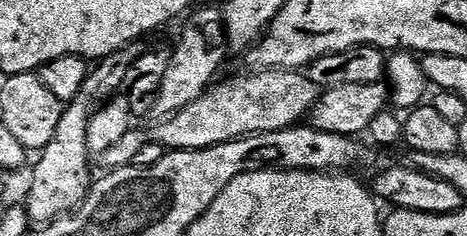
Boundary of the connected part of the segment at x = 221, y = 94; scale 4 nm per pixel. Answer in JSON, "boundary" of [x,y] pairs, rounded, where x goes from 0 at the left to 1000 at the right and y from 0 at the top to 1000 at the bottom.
{"boundary":[[[578,288],[542,297],[531,314],[535,322],[499,322],[493,339],[475,335],[458,352],[435,403],[418,415],[409,449],[392,449],[392,466],[373,492],[338,504],[338,525],[313,559],[293,534],[278,534],[272,568],[263,568],[263,585],[255,585],[255,602],[246,602],[212,669],[218,716],[278,708],[313,606],[347,610],[355,636],[435,636],[522,576],[634,542],[679,441],[683,377],[662,343],[651,301]]]}

